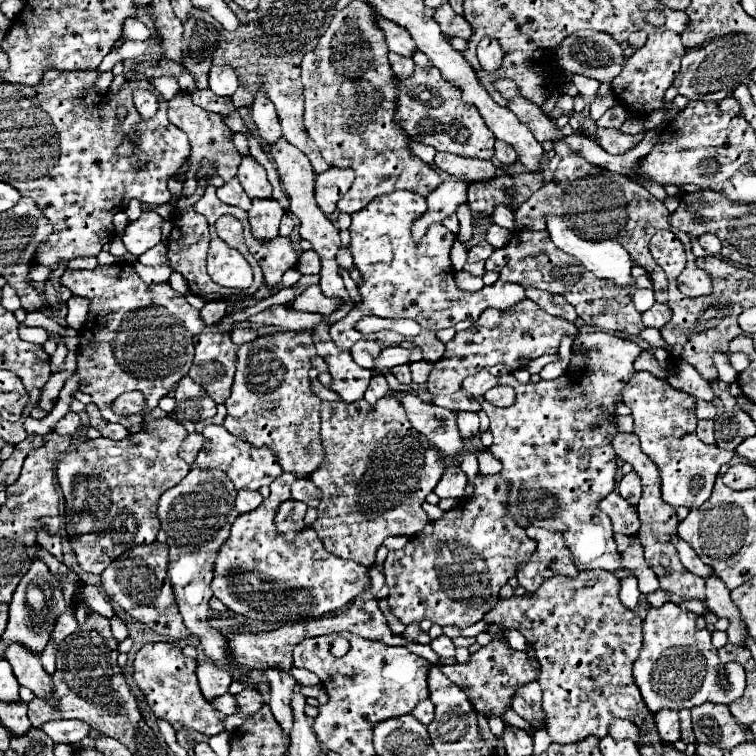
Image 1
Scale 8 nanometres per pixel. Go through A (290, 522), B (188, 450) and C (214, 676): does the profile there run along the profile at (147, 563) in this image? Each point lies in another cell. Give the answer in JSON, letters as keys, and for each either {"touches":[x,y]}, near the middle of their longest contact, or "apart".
{"A":"apart","B":"apart","C":"apart"}

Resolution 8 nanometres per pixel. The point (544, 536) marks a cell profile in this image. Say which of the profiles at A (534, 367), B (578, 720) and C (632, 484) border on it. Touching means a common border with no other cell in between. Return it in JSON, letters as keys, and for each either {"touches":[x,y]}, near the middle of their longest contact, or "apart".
{"A":"apart","B":{"touches":[552,577]},"C":"apart"}

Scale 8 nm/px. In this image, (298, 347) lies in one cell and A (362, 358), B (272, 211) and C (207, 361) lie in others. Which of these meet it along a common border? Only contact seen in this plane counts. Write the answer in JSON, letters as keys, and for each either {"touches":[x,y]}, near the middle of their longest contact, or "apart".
{"A":"apart","B":"apart","C":{"touches":[234,374]}}

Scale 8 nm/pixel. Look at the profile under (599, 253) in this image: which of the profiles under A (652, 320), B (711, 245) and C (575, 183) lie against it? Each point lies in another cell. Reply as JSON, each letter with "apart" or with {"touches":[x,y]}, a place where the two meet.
{"A":{"touches":[648,309]},"B":"apart","C":{"touches":[585,238]}}

